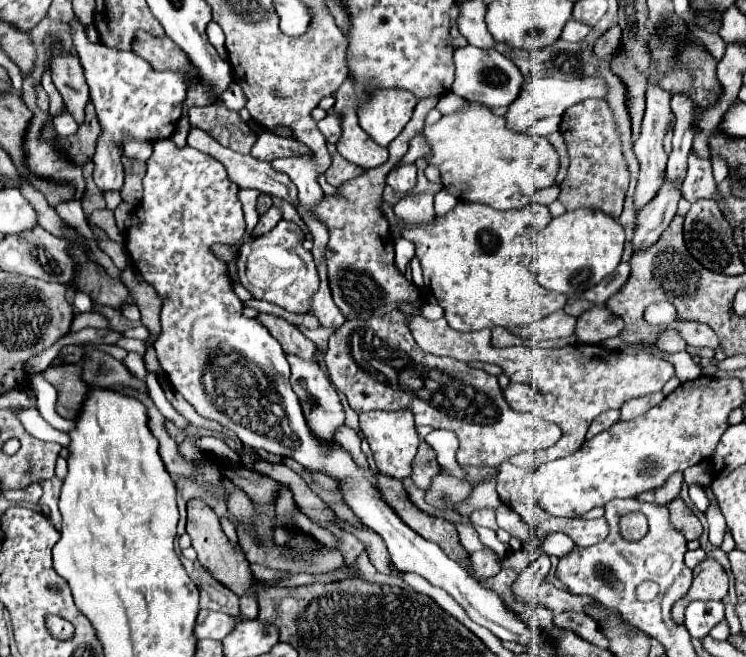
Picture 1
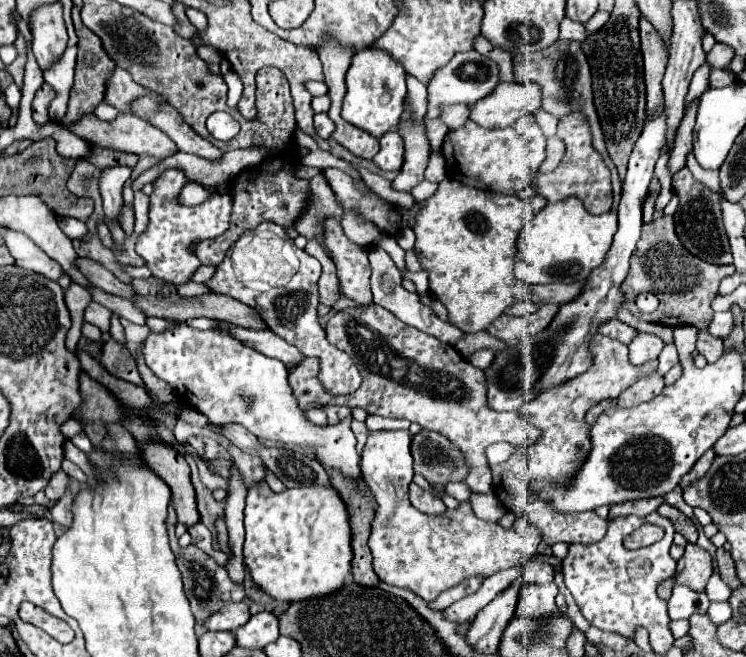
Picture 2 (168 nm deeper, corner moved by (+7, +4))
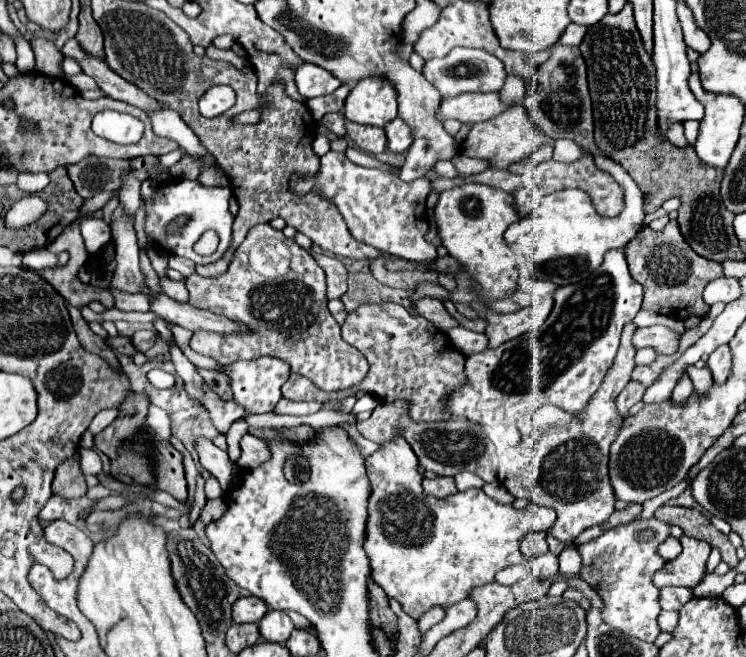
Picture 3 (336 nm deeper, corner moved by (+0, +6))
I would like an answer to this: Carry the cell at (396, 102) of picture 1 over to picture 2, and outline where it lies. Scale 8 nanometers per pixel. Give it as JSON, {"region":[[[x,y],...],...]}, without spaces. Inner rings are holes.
{"region":[[[368,47],[356,53],[346,73],[348,91],[342,105],[342,119],[358,129],[368,131],[374,137],[382,137],[386,131],[396,129],[396,121],[400,119],[406,97],[404,75],[404,67],[388,51]]]}

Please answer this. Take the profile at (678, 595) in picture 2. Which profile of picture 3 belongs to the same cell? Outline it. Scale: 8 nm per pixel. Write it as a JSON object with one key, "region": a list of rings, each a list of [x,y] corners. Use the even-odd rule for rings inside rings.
{"region":[[[663,587],[661,589],[661,607],[665,611],[679,611],[687,599],[693,599],[693,591],[687,587]]]}

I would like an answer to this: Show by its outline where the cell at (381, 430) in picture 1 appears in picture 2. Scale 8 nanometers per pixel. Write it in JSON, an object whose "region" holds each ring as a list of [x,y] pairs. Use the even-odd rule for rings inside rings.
{"region":[[[370,431],[368,443],[360,457],[360,471],[364,481],[372,489],[376,501],[376,517],[372,521],[372,535],[368,547],[374,557],[374,571],[380,581],[412,591],[424,601],[434,601],[442,591],[458,585],[468,577],[490,577],[496,571],[522,565],[528,561],[542,541],[540,529],[530,525],[524,517],[518,517],[510,529],[500,527],[498,523],[482,521],[474,515],[470,503],[458,503],[456,509],[446,509],[442,515],[426,515],[412,507],[408,499],[408,485],[412,481],[412,455],[410,455],[410,433],[408,431]]]}

